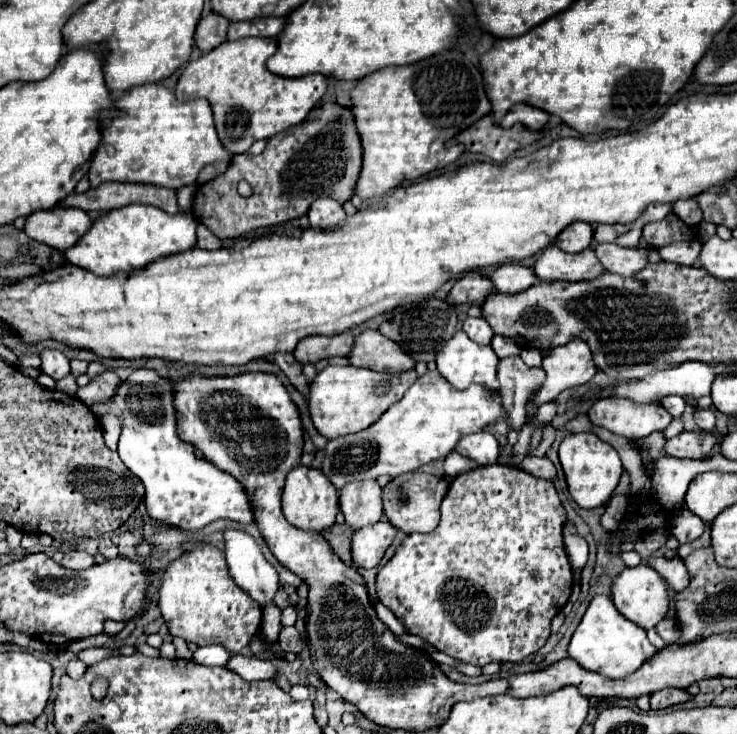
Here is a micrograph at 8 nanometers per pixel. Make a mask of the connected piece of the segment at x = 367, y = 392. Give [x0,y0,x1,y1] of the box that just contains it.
[309,364,419,440]

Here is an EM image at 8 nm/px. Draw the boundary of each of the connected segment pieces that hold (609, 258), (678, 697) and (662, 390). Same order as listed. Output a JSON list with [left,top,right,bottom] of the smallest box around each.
[[595,242,649,276],[651,688,691,710],[615,362,715,402]]

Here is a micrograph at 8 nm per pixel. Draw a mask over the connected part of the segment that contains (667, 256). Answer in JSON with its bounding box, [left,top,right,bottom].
[659,240,701,266]

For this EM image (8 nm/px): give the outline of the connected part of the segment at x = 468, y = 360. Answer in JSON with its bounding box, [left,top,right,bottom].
[437,330,499,392]

